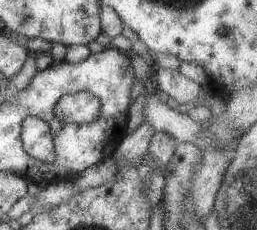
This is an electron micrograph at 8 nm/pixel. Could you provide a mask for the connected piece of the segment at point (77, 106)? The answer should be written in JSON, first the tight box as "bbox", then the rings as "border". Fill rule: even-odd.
{"bbox":[54,91,100,124],"border":[[[90,91],[67,94],[58,100],[58,104],[54,106],[54,112],[64,122],[76,124],[92,122],[98,118],[100,100]]]}

